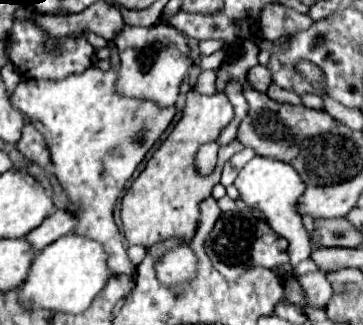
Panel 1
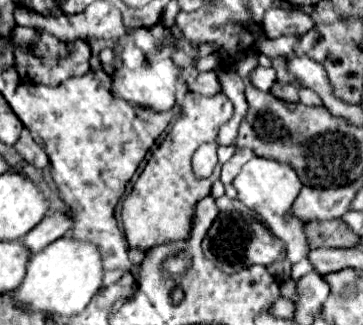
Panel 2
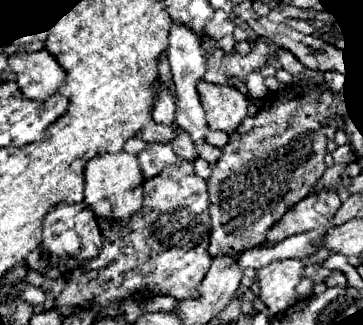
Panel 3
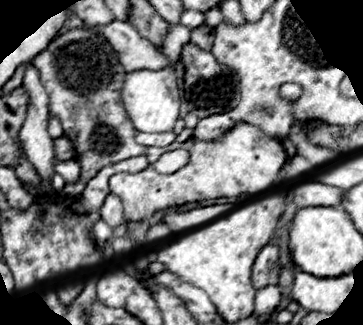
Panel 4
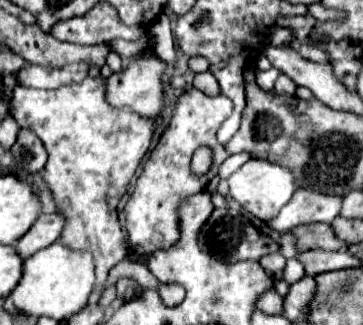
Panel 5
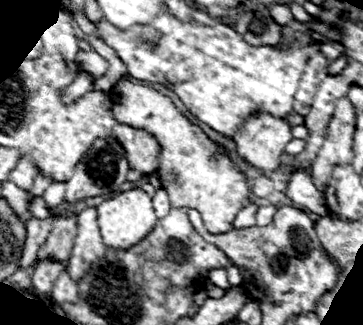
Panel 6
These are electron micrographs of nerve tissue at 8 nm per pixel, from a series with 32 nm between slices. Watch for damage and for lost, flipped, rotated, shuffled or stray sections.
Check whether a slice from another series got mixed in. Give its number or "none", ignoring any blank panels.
3

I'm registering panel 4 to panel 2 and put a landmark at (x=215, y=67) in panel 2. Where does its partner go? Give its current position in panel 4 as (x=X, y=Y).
(x=95, y=217)

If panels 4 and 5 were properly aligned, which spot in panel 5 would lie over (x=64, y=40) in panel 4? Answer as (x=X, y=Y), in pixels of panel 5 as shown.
(x=362, y=160)

